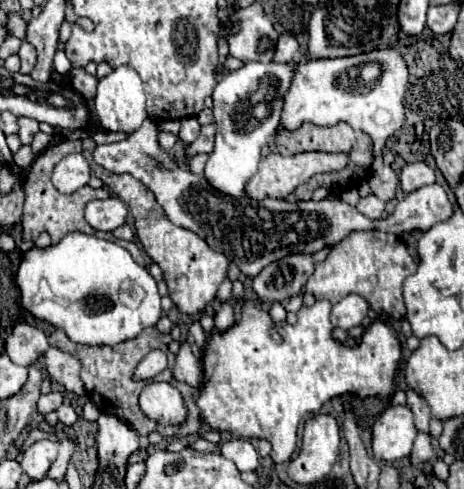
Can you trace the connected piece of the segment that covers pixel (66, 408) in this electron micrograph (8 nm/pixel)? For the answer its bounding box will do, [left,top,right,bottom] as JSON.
[58,405,78,425]

